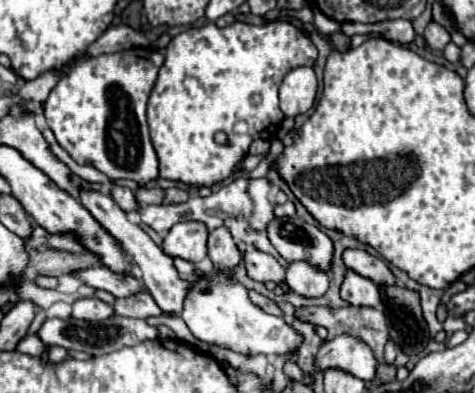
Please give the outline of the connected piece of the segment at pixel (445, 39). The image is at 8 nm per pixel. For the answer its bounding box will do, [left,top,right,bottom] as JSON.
[425,23,451,51]

